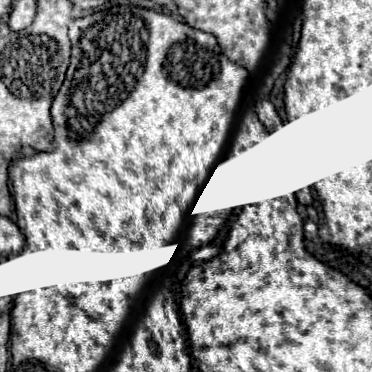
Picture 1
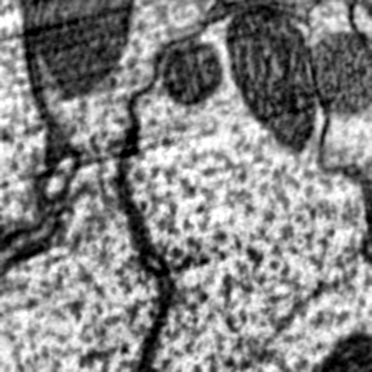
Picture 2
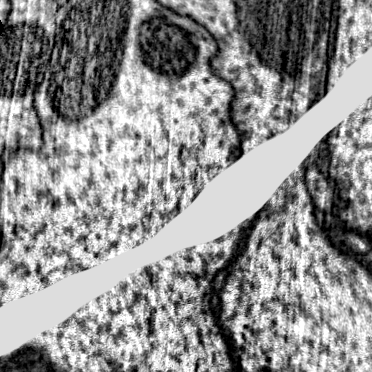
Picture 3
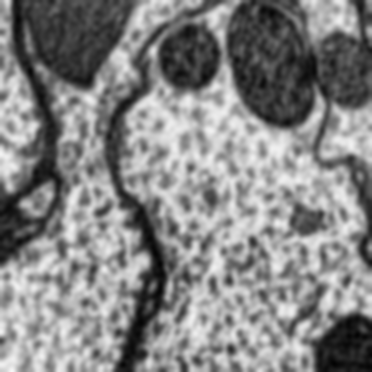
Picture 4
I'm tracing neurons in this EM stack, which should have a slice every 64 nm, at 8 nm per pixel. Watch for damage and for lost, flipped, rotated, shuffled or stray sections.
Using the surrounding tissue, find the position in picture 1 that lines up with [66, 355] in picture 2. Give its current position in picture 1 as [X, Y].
[286, 354]

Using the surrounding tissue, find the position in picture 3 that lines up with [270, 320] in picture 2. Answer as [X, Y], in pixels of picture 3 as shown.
[113, 339]

